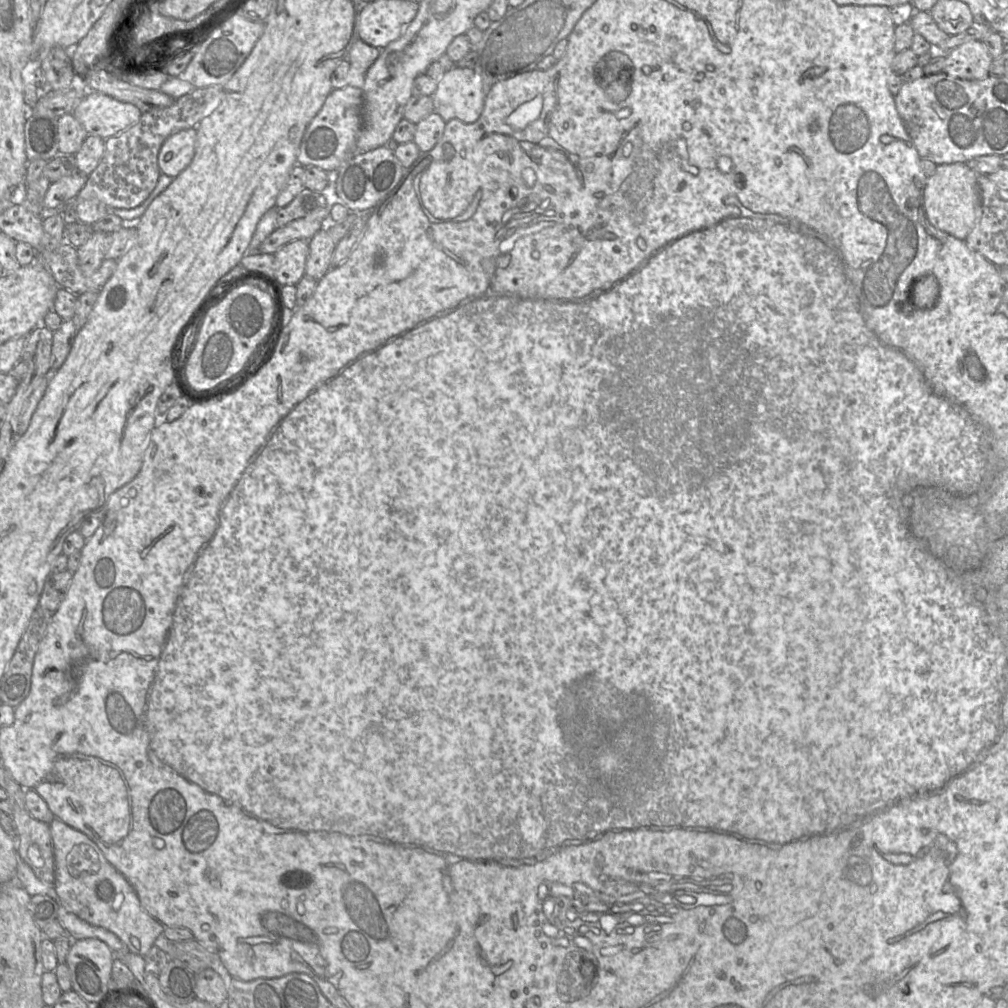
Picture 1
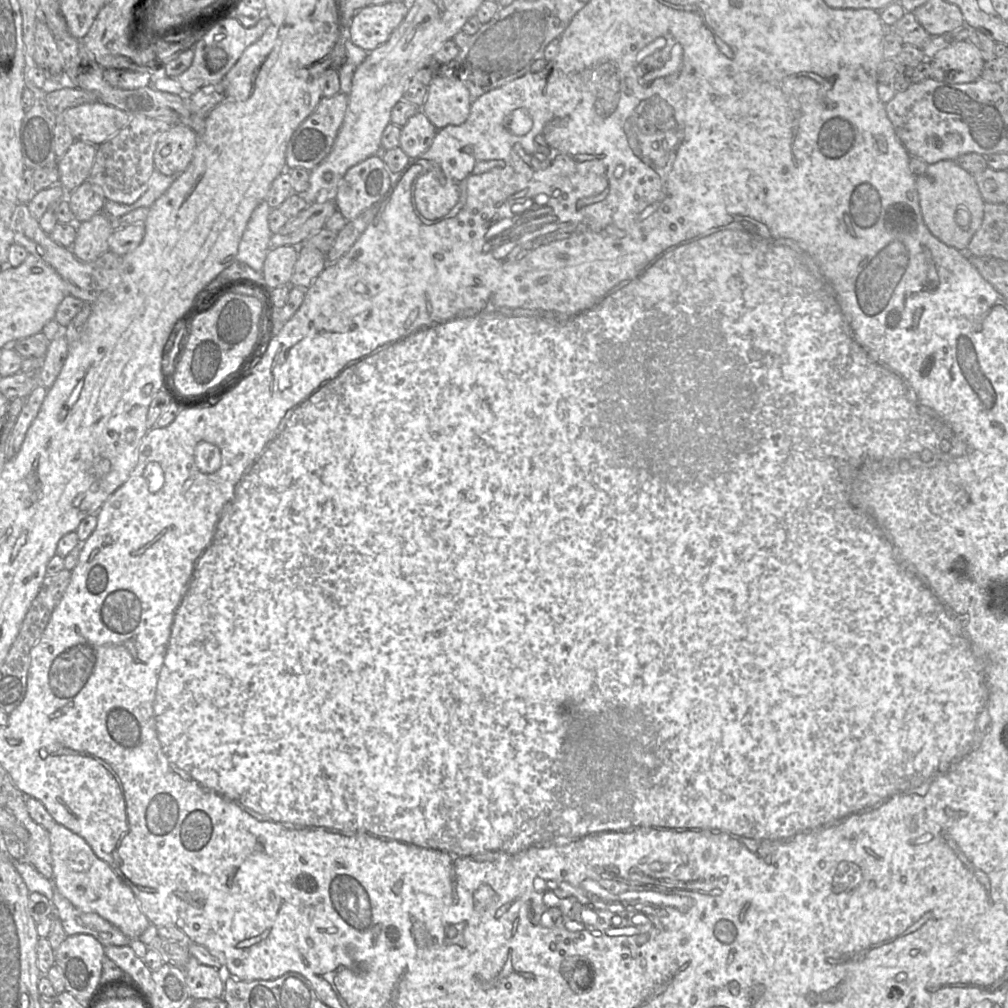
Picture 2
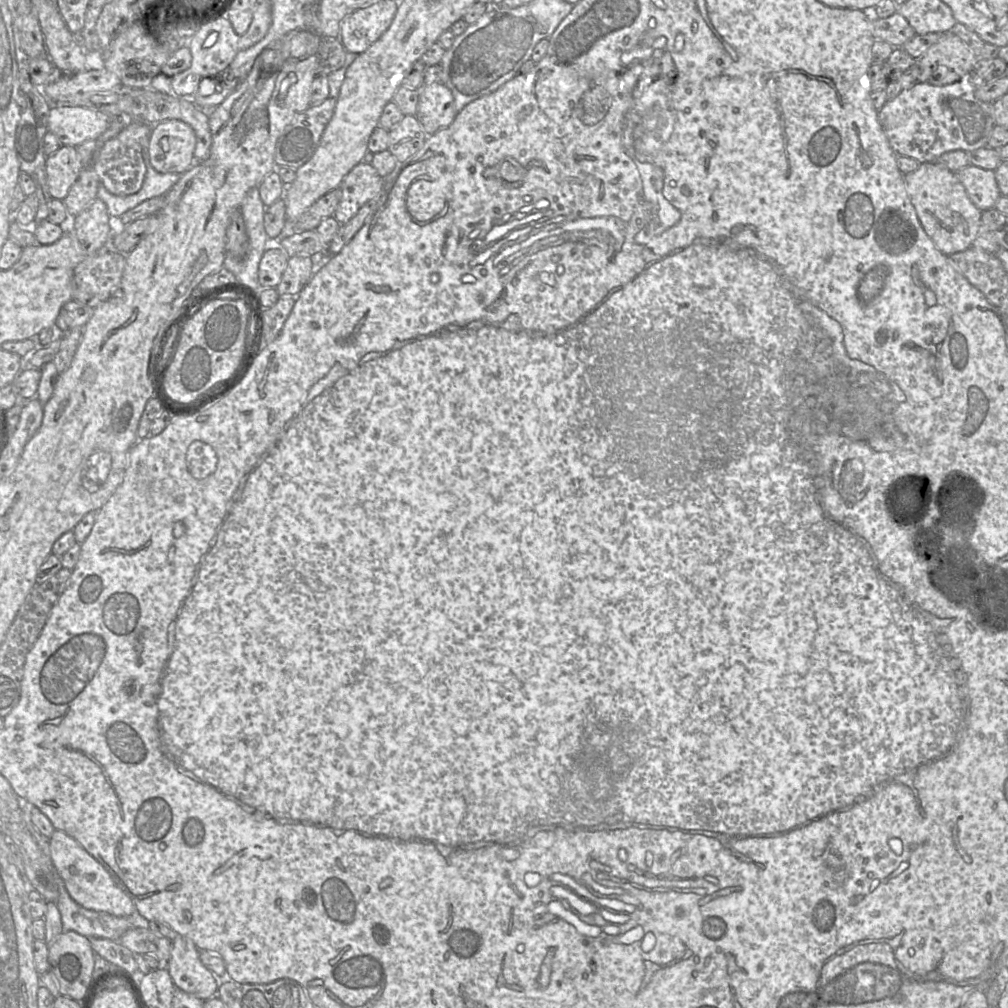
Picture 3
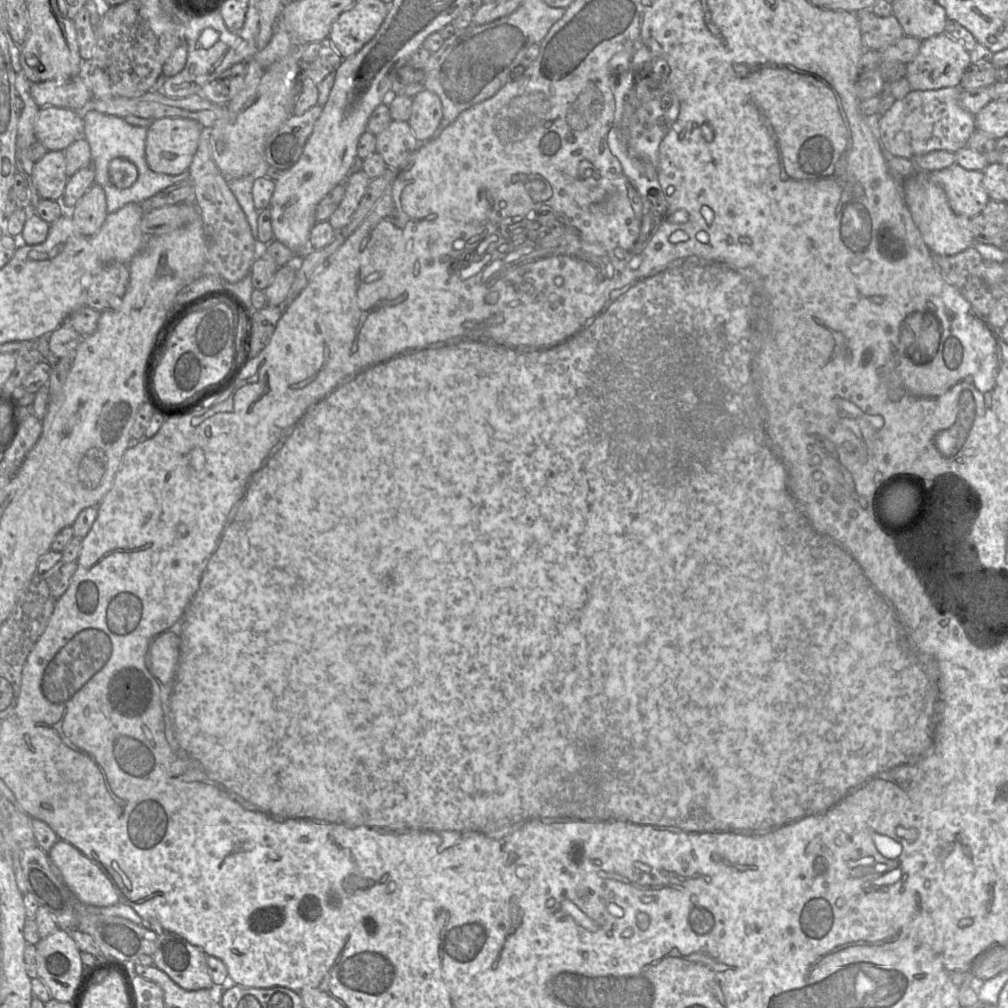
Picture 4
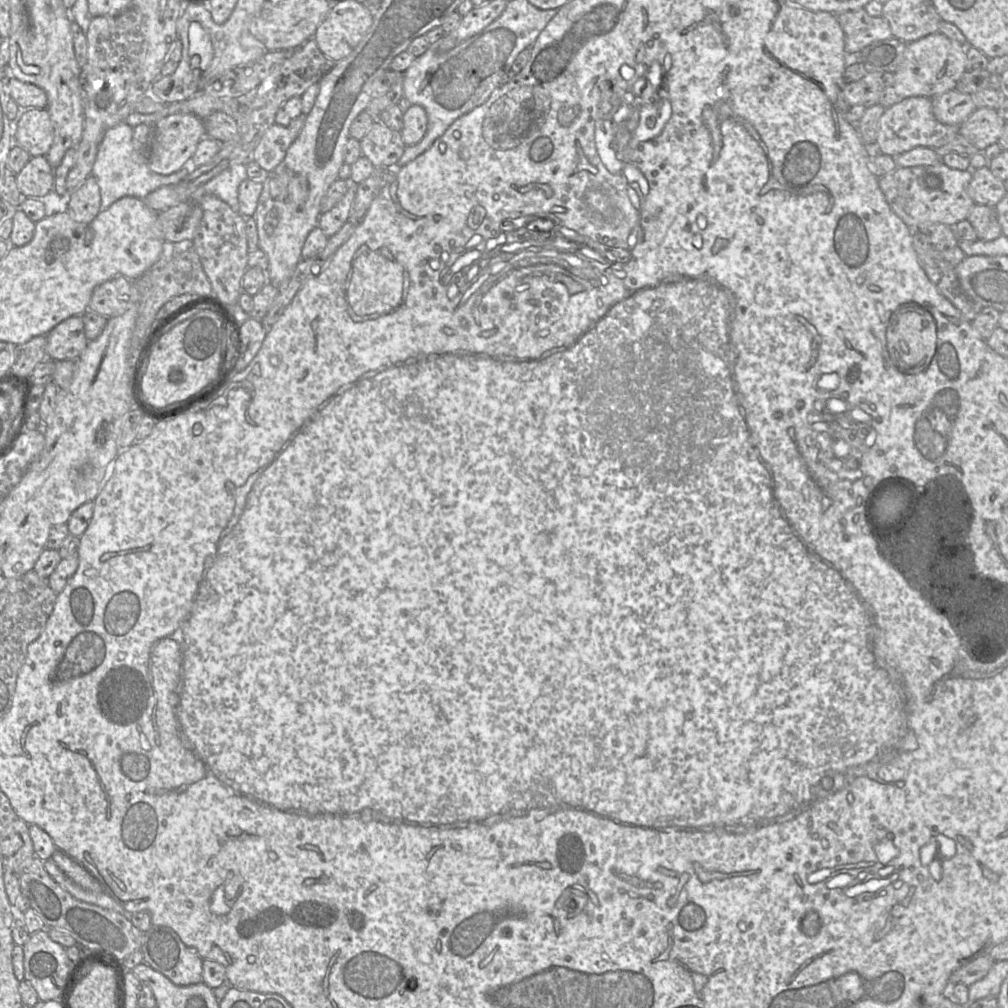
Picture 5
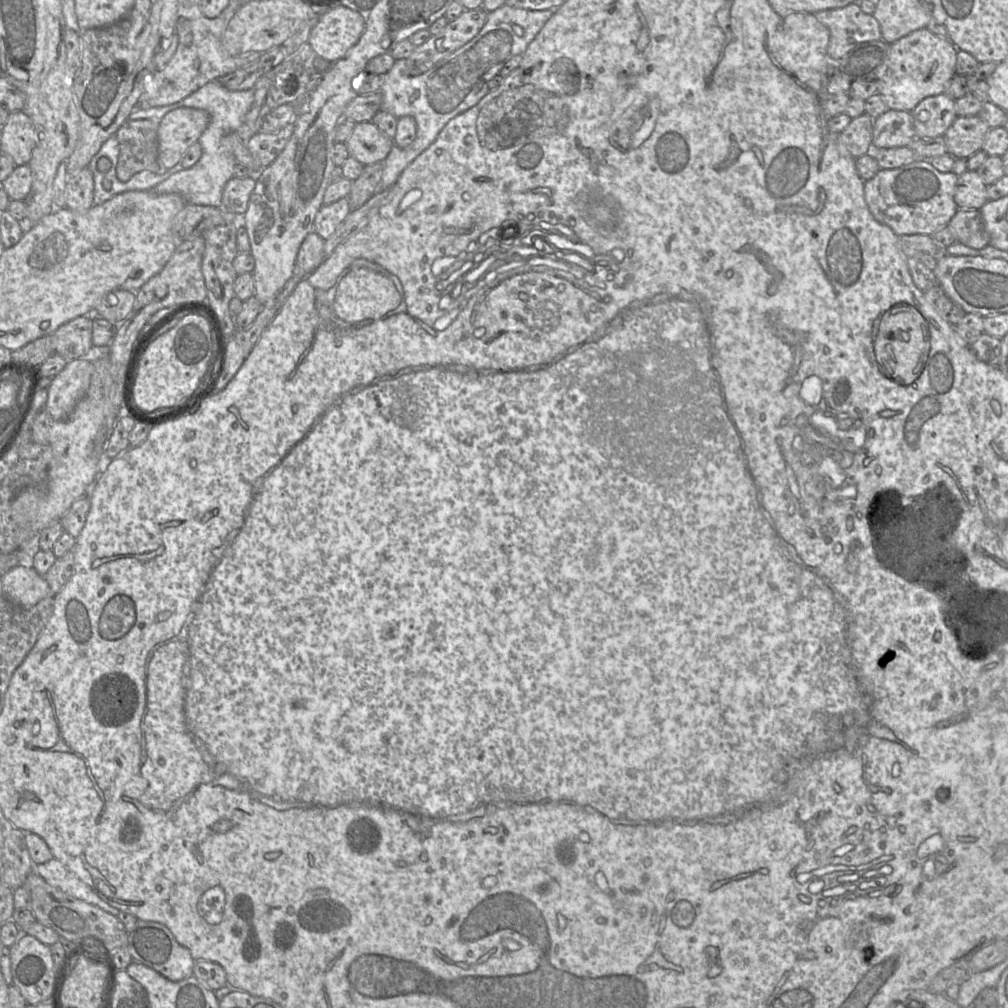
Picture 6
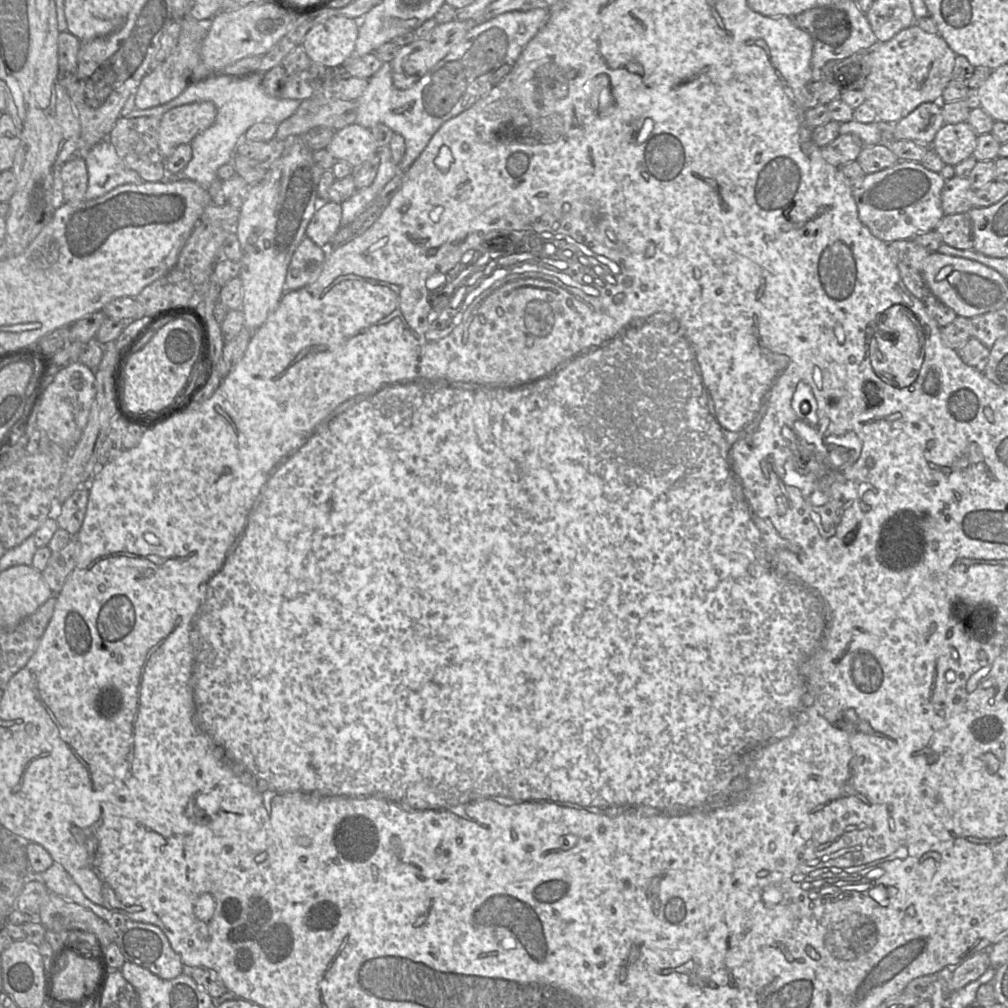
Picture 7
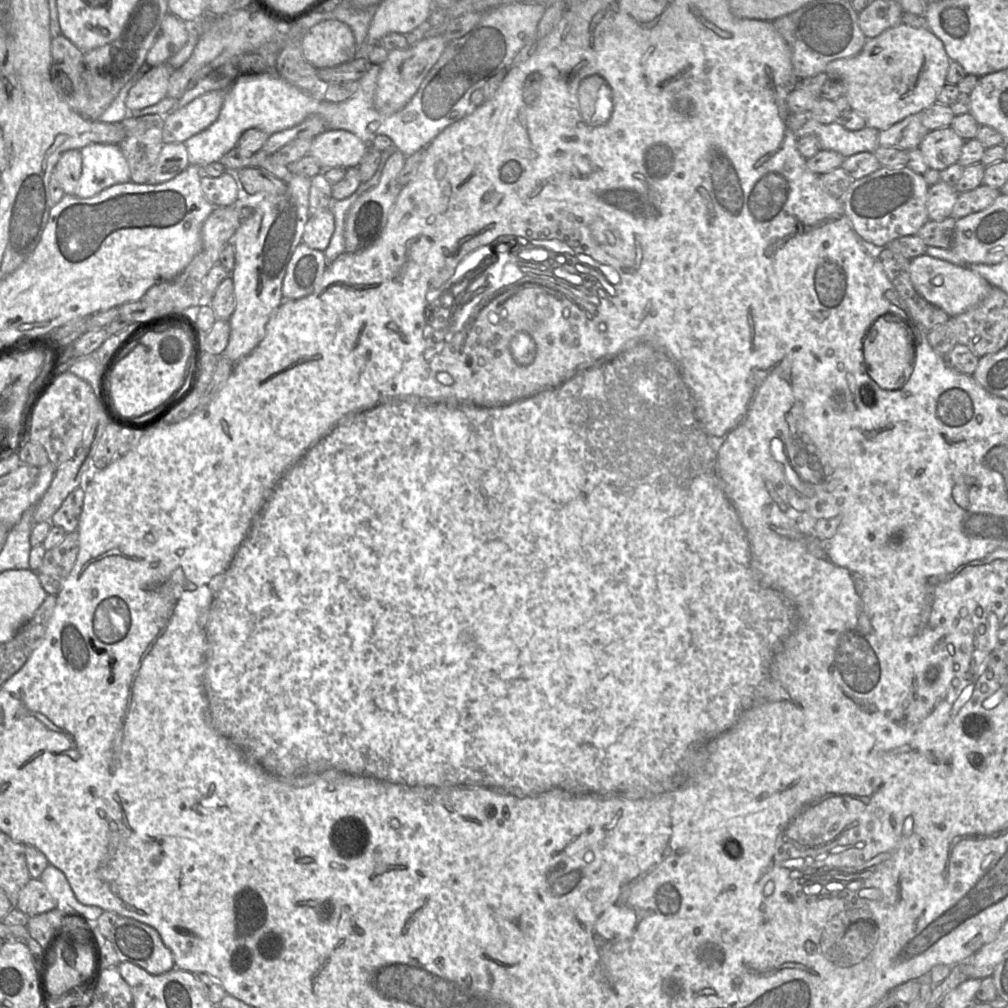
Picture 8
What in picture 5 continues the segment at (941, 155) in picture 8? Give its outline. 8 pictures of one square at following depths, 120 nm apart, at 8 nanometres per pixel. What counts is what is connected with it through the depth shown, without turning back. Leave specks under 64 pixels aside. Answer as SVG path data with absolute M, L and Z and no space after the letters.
M976 108L959 125L959 134L981 152L991 144L997 143L1005 123L1006 121L998 114L997 109Z

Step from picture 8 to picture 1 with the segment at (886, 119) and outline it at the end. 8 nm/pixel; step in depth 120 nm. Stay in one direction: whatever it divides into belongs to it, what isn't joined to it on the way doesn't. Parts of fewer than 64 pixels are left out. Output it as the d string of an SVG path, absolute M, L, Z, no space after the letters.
M971 41L946 54L942 72L963 80L979 80L990 76L993 58L982 41Z

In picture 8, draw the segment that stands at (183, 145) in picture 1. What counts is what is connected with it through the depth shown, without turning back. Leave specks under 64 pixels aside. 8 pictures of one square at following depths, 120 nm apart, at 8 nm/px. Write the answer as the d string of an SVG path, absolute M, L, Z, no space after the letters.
M207 92L187 105L164 115L163 143L184 143L211 126L220 115L225 92Z

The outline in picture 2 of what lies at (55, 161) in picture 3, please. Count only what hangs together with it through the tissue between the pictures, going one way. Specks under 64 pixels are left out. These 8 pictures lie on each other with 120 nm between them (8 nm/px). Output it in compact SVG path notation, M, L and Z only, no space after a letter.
M75 140L64 156L57 160L59 184L67 195L88 179L96 152L97 146Z

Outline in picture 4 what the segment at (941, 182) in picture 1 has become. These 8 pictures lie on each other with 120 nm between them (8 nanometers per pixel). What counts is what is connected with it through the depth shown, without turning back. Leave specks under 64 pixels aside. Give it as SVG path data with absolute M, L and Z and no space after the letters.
M916 171L904 178L901 181L903 196L912 218L931 252L938 255L955 255L975 243L971 218L956 214L951 209L944 189L931 181L929 172L931 171Z

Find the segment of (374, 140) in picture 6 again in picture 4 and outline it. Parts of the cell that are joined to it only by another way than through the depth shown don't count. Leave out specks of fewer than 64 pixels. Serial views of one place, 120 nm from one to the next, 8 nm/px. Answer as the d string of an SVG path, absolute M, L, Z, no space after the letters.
M392 120L376 135L376 153L383 158L388 169L402 168L418 148L419 141L407 121Z

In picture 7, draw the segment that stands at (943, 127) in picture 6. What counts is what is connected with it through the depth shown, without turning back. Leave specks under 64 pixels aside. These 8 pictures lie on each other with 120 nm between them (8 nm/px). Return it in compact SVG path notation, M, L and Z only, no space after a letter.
M925 102L893 125L893 140L931 144L945 125L940 102Z

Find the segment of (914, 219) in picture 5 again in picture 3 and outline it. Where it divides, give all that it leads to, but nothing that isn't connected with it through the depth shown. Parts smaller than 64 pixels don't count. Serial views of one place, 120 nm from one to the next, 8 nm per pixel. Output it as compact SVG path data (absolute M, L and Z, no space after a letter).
M970 164L958 170L955 174L977 208L985 211L995 207L1001 192L993 170Z

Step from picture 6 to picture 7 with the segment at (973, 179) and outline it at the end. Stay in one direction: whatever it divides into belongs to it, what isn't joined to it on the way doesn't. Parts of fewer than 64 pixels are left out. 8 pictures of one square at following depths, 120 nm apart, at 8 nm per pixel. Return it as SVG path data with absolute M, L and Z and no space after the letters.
M954 176L946 180L941 192L942 209L945 215L968 212L973 208L974 190L967 177Z

